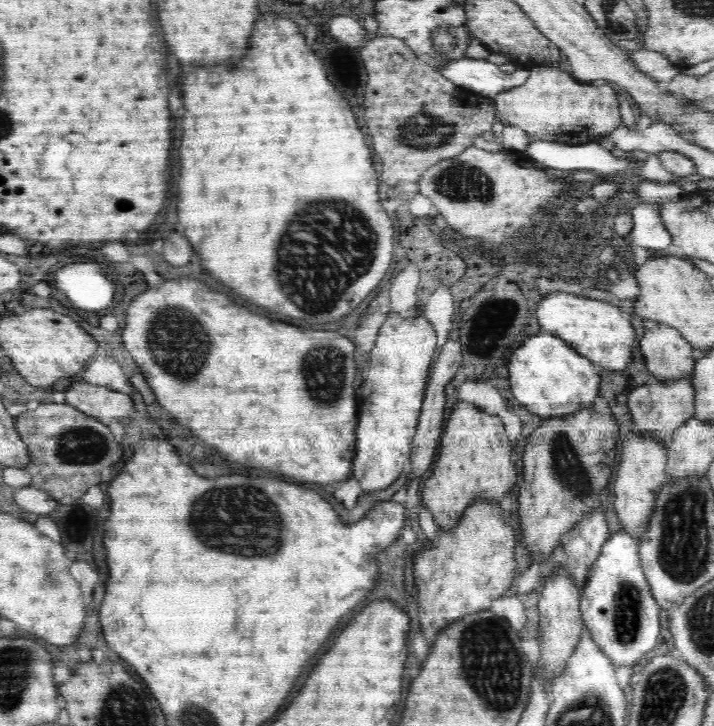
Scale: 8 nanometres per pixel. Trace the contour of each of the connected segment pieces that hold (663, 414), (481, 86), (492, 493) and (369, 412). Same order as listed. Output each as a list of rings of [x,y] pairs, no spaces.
[[[692,380],[664,383],[656,381],[652,384],[643,384],[631,390],[627,396],[627,403],[631,412],[631,420],[635,422],[633,432],[640,436],[653,436],[657,442],[667,444],[676,430],[683,426],[694,415],[695,404],[693,398]]]
[[[468,57],[454,59],[443,65],[434,62],[433,67],[438,68],[439,73],[454,84],[489,98],[522,86],[528,80],[532,69],[532,65],[519,61],[517,69],[512,74],[506,74],[488,59]]]
[[[458,400],[451,408],[441,439],[438,460],[432,476],[422,484],[421,506],[430,510],[439,527],[451,529],[456,526],[460,515],[478,496],[500,500],[516,484],[516,472],[512,463],[513,444],[506,435],[502,419],[484,411],[475,401]]]
[[[390,314],[386,324],[380,327],[370,368],[366,372],[360,390],[356,392],[360,412],[358,412],[358,428],[355,430],[356,456],[352,460],[352,475],[360,483],[363,492],[378,492],[388,488],[408,468],[412,441],[416,434],[426,385],[434,362],[432,354],[436,352],[437,338],[430,322],[422,316],[406,319],[400,317],[400,314]]]

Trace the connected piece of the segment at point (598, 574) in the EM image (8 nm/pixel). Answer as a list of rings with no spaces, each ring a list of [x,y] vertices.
[[[614,532],[603,544],[602,554],[591,566],[586,586],[582,588],[580,612],[589,638],[619,668],[634,666],[658,644],[660,607],[652,598],[639,557],[639,541],[624,532]]]

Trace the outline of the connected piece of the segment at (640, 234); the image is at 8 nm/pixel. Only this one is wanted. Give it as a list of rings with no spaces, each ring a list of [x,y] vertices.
[[[643,203],[629,212],[632,214],[633,227],[626,239],[632,241],[632,245],[660,251],[670,246],[672,236],[661,221],[658,204]]]

